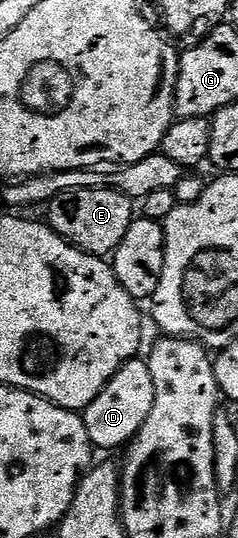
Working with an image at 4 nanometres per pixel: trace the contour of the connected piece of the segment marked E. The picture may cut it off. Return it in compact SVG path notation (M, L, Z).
M87 187L58 193L46 204L46 222L52 230L59 233L68 243L73 243L87 255L111 256L122 237L126 237L126 229L130 229L134 218L133 200L127 199L121 191L113 191L106 187Z

